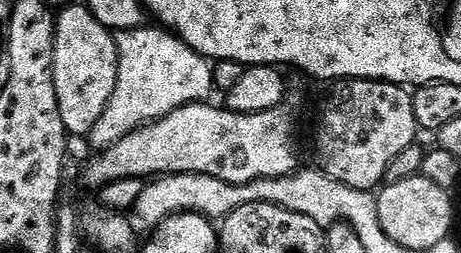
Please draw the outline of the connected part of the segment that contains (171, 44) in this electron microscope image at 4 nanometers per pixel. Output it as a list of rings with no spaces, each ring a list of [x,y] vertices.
[[[144,24],[136,30],[121,30],[115,34],[117,88],[113,88],[113,96],[109,96],[105,112],[101,112],[101,120],[97,120],[85,136],[85,142],[92,146],[92,151],[107,150],[138,126],[156,122],[190,102],[207,102],[215,90],[211,75],[213,66],[208,59],[202,58],[166,29],[153,30],[149,26]]]

